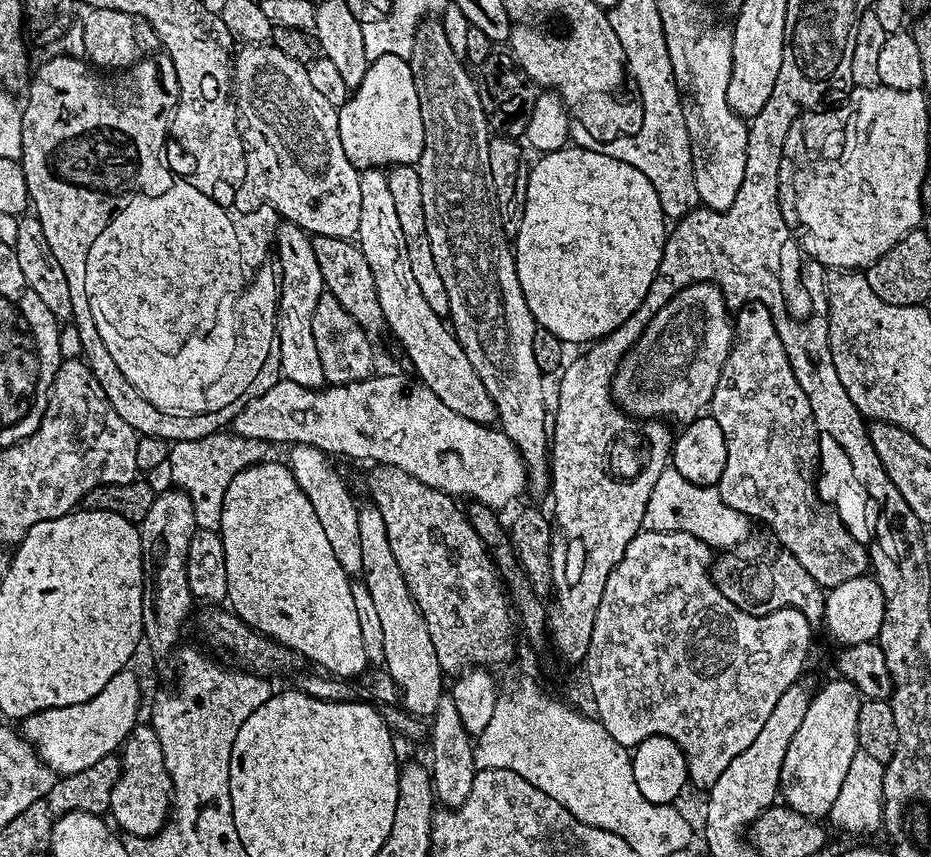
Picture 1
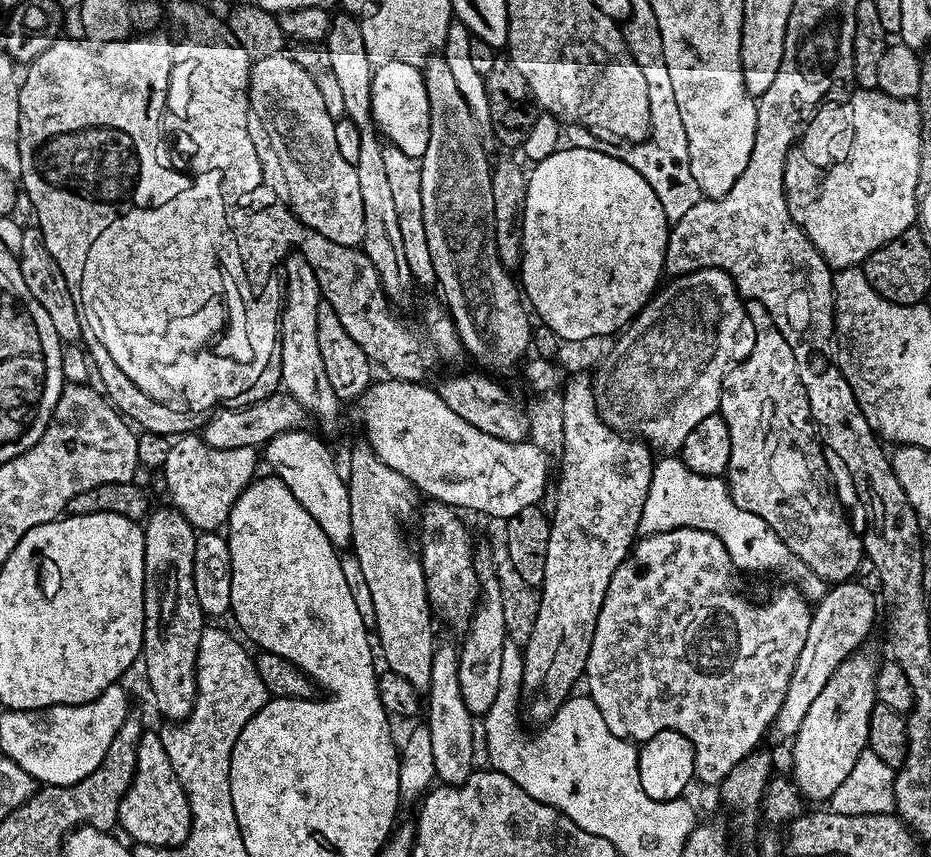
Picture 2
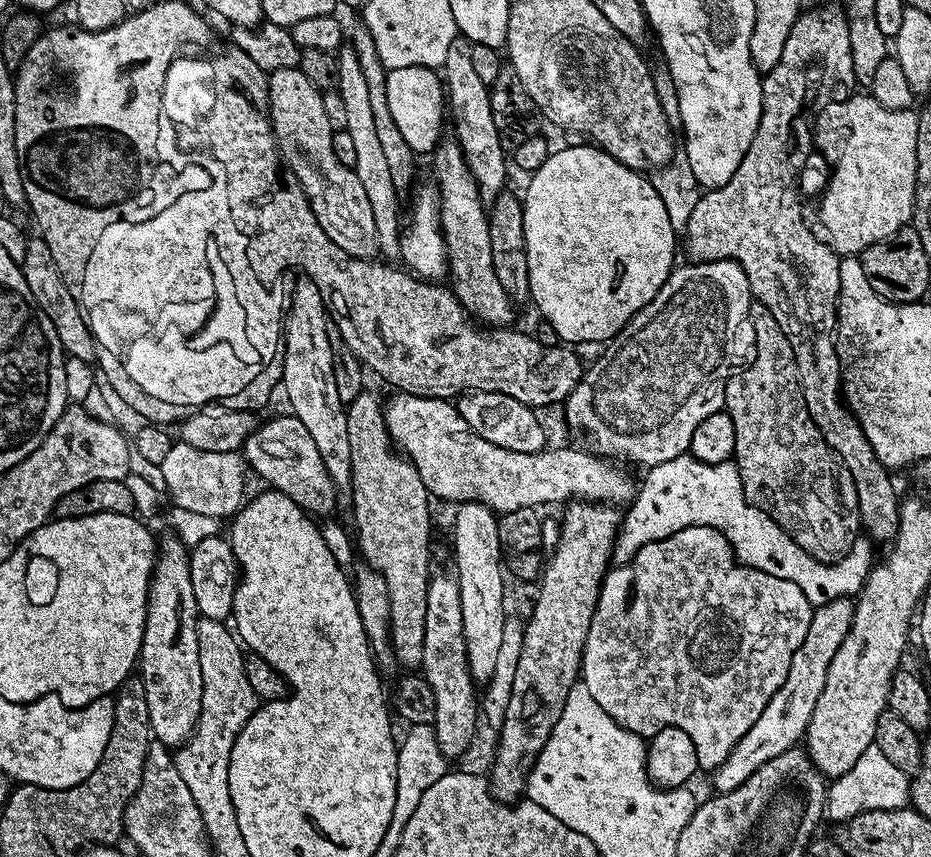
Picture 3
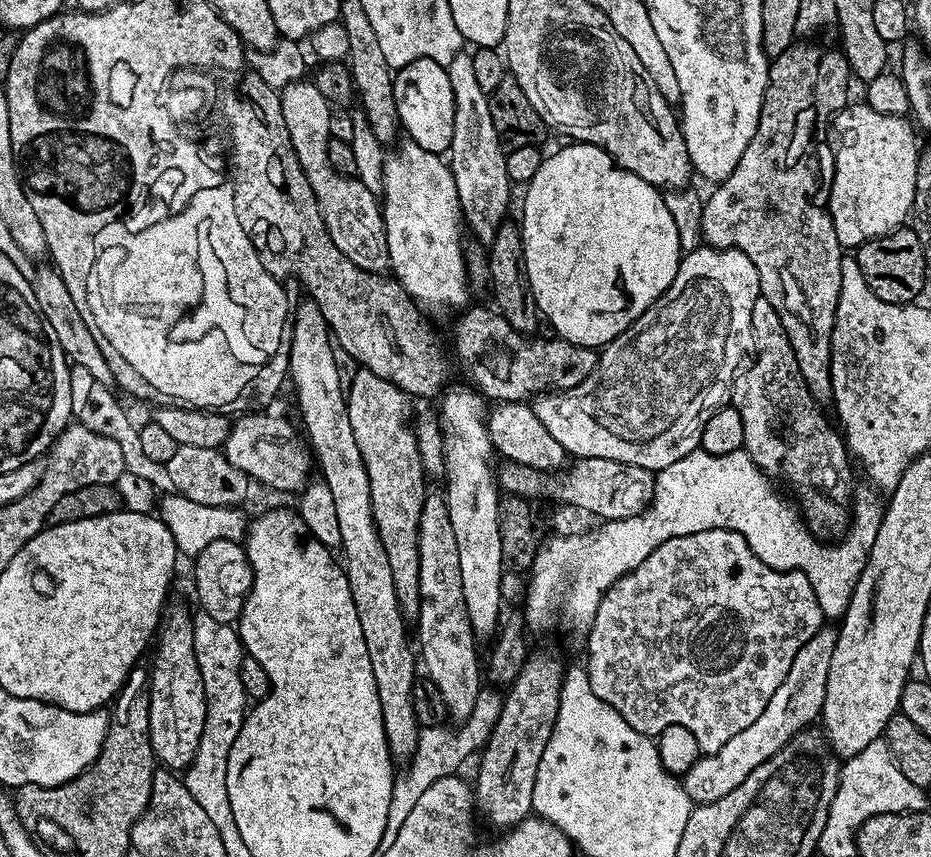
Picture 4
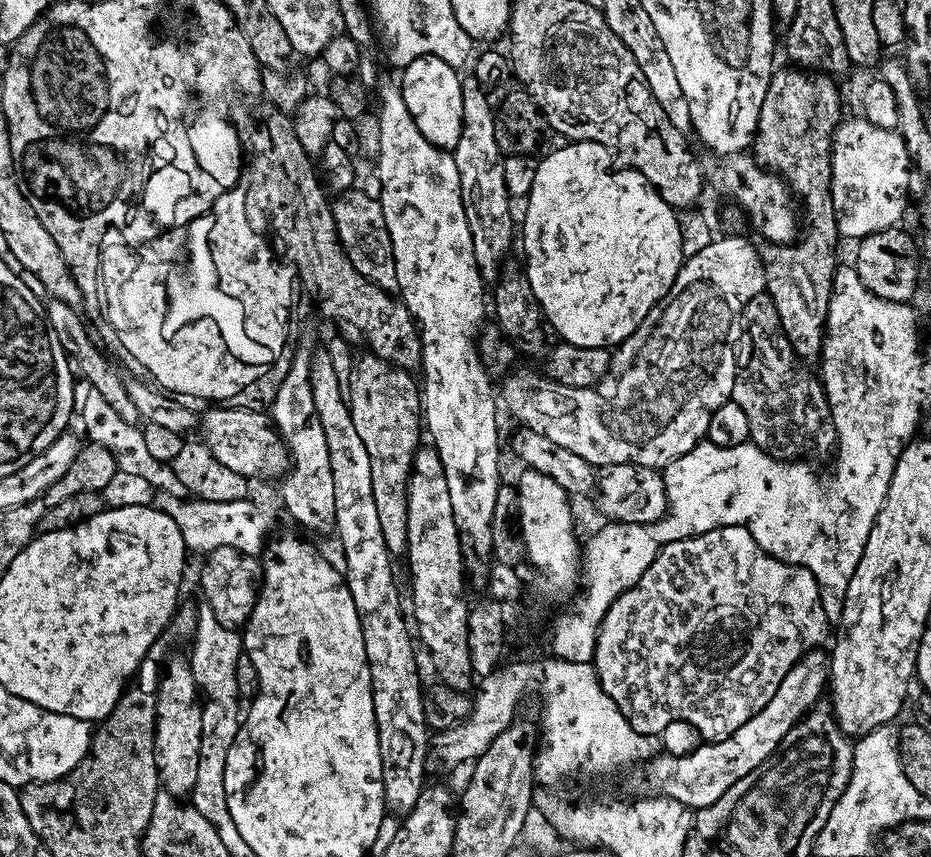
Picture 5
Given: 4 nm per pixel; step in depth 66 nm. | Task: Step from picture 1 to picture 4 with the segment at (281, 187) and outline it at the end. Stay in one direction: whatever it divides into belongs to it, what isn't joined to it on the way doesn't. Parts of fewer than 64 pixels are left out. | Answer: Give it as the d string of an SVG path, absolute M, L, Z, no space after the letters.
M297 82L283 88L280 92L279 117L285 120L290 142L298 154L298 162L310 182L310 190L314 190L314 198L318 198L318 210L322 210L326 230L334 246L338 246L338 250L342 250L342 254L346 254L354 266L367 272L387 273L390 265L381 201L377 193L366 190L364 183L357 180L355 175L343 176L334 170L334 166L330 166L328 141L332 139L330 114L333 105L322 98L314 82L306 83Z

